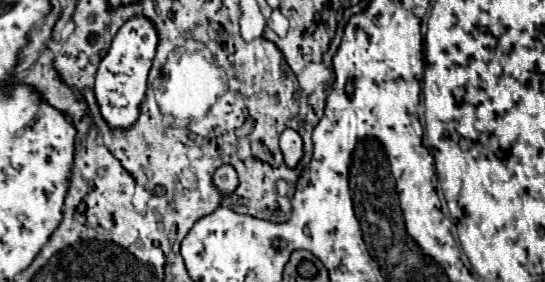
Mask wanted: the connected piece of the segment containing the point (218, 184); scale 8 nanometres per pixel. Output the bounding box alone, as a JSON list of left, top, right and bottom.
[213,164,237,196]

